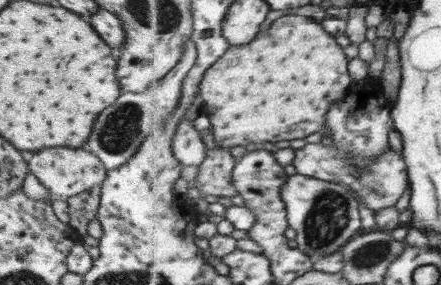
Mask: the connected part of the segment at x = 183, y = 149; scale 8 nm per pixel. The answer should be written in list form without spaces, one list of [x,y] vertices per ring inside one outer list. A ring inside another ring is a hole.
[[[194,114],[187,117],[178,128],[173,148],[178,160],[184,165],[201,167],[208,156],[208,145],[202,132],[194,126]]]

